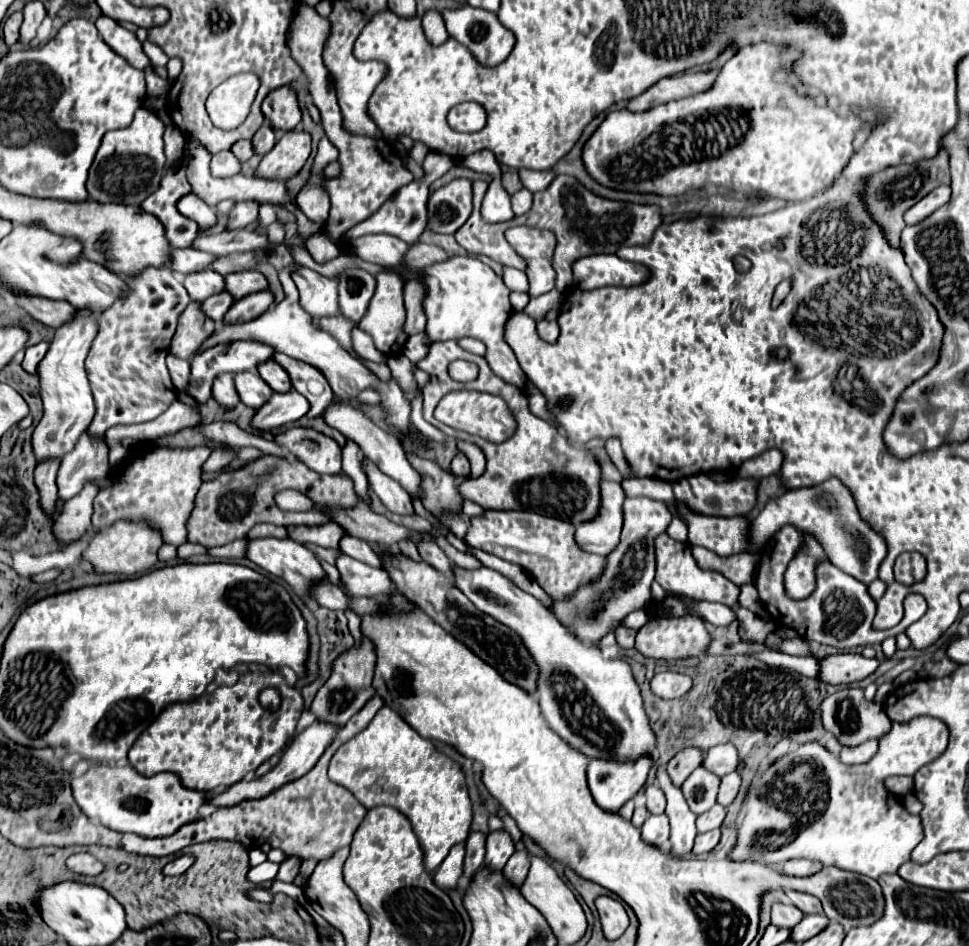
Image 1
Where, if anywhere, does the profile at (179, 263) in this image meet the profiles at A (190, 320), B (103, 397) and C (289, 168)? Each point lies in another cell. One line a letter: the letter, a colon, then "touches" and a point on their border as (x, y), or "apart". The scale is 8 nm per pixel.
A: apart
B: touches (173, 271)
C: apart

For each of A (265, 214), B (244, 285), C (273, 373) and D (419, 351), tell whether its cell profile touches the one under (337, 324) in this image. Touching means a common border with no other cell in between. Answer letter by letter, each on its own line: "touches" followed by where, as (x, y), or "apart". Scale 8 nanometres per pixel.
A: apart
B: apart
C: apart
D: apart

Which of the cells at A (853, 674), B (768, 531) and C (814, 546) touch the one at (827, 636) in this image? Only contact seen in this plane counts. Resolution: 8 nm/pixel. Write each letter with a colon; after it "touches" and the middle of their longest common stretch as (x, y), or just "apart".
A: touches (846, 650)
B: touches (854, 578)
C: touches (786, 569)

